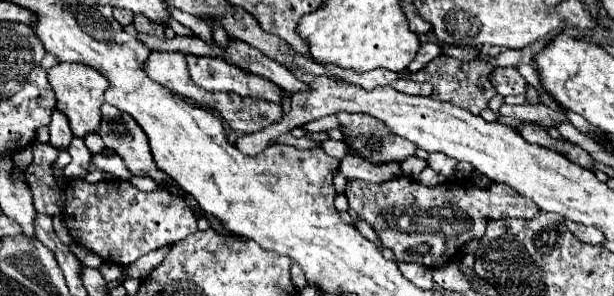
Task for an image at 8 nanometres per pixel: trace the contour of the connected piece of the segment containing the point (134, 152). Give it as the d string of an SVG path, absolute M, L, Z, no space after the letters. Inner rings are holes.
M104 103L98 135L108 149L114 149L124 159L134 175L148 175L160 183L170 181L168 175L156 167L144 131L128 113Z

